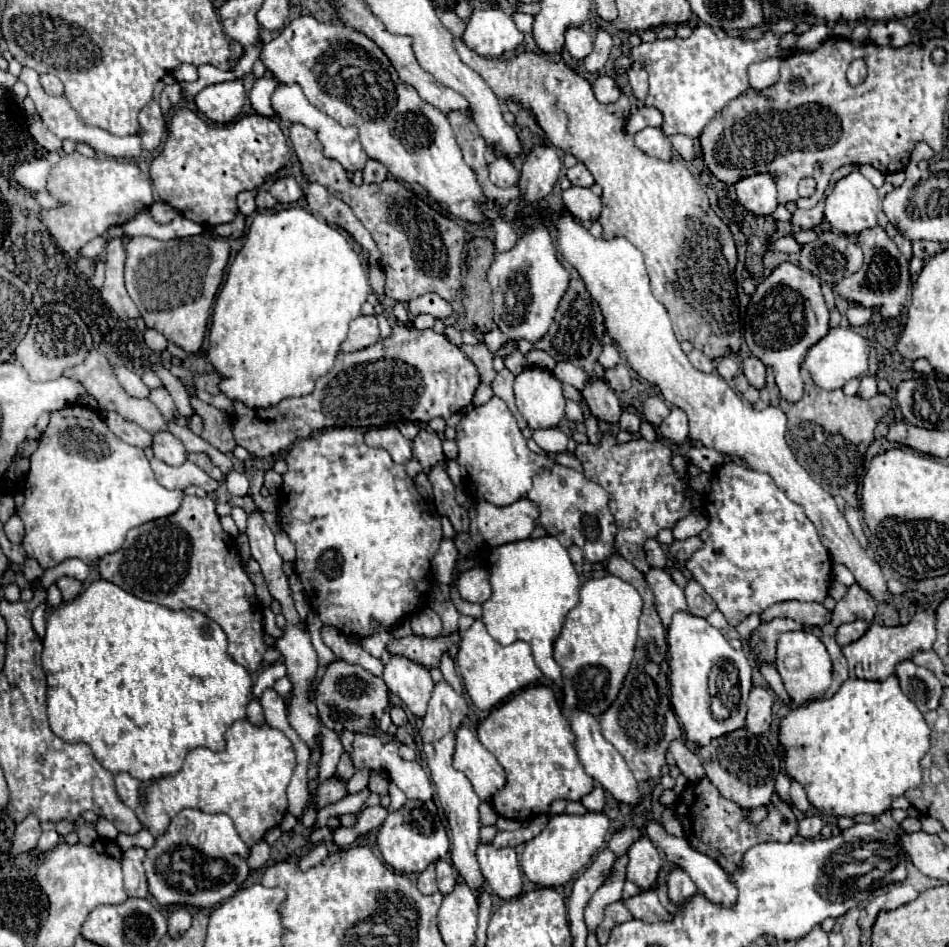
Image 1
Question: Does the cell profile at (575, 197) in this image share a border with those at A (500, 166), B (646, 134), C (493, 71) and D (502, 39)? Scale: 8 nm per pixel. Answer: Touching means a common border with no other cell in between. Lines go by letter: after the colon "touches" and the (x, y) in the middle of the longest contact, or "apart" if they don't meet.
A: apart
B: apart
C: touches (602, 207)
D: apart

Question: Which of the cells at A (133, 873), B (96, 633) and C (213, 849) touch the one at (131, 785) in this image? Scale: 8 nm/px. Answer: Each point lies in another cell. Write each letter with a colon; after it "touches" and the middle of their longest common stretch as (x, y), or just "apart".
A: apart
B: touches (131, 776)
C: apart

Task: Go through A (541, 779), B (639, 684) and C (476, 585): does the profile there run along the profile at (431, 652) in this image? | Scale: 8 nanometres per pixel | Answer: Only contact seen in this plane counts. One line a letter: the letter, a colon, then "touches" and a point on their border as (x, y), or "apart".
A: apart
B: apart
C: apart

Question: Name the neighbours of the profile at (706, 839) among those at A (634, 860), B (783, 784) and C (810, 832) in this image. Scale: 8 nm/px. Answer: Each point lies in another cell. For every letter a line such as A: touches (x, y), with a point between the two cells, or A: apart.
A: apart
B: touches (783, 800)
C: touches (797, 825)

